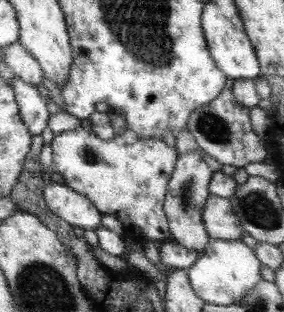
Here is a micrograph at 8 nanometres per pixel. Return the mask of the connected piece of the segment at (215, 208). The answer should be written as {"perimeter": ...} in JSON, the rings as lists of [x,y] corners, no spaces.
{"perimeter":[[[210,194],[204,209],[204,226],[212,239],[243,240],[246,230],[236,216],[230,199]]]}

